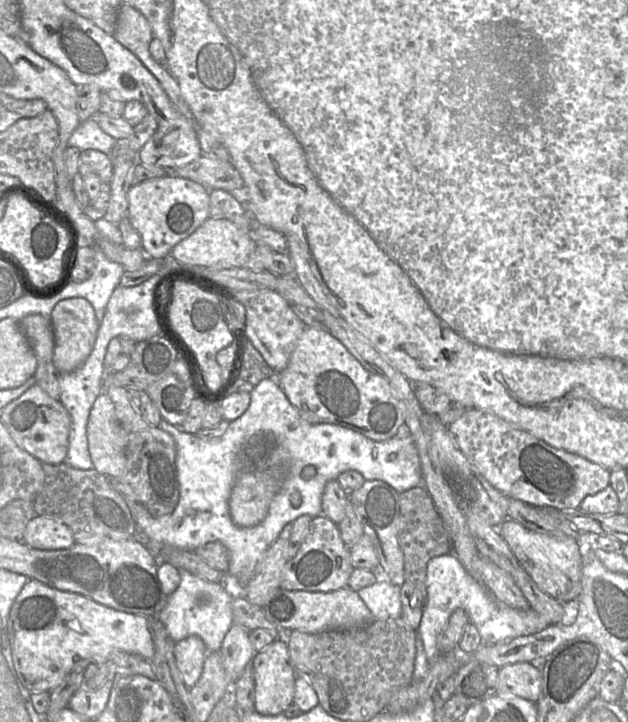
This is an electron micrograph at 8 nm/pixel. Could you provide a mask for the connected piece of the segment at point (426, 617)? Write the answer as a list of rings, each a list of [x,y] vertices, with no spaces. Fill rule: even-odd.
[[[453,554],[435,557],[427,564],[426,599],[417,635],[421,638],[429,664],[436,662],[439,651],[437,637],[456,609],[463,609],[474,624],[484,644],[498,645],[521,636],[536,634],[551,626],[549,621],[528,608],[518,610],[498,602],[481,583],[475,580]]]

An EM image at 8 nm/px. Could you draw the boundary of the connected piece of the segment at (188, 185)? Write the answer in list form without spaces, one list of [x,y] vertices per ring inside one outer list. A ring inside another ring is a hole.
[[[168,173],[162,178],[131,186],[127,194],[127,217],[141,238],[141,250],[150,259],[163,259],[179,242],[190,236],[210,217],[209,189],[192,180]]]

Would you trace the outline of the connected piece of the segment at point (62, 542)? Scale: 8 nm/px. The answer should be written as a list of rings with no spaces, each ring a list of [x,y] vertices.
[[[34,516],[28,522],[22,542],[38,550],[67,549],[76,543],[68,526],[46,516]]]

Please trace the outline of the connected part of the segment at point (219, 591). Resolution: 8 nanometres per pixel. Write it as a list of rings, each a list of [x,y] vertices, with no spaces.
[[[179,569],[180,584],[168,596],[168,601],[156,616],[165,626],[169,636],[178,642],[188,636],[198,636],[209,651],[219,652],[225,635],[233,625],[233,598],[219,582],[209,582],[185,569]]]

